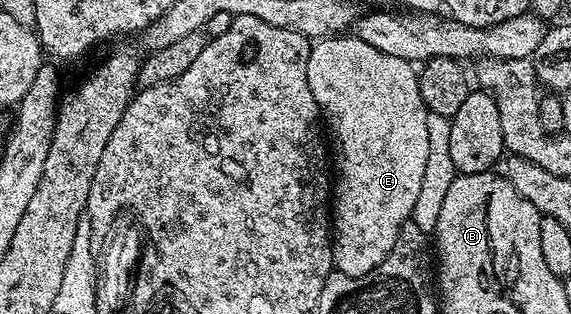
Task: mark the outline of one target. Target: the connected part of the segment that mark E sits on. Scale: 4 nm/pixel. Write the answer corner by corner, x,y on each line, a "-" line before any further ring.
331,36
315,41
310,48
308,64
308,88
312,88
312,96
316,100
319,111
330,121
330,130
338,141
338,170
336,166
336,181
332,186
332,245
334,248
334,270
344,276
364,276
376,269
392,252
392,244
396,244
396,236
402,225
410,221
410,213
416,204
416,195
420,192
420,184
424,180
424,164
428,164
428,113
424,100
420,96
418,75
415,67
409,61
399,56
388,56
377,48
364,43
360,38
349,36

